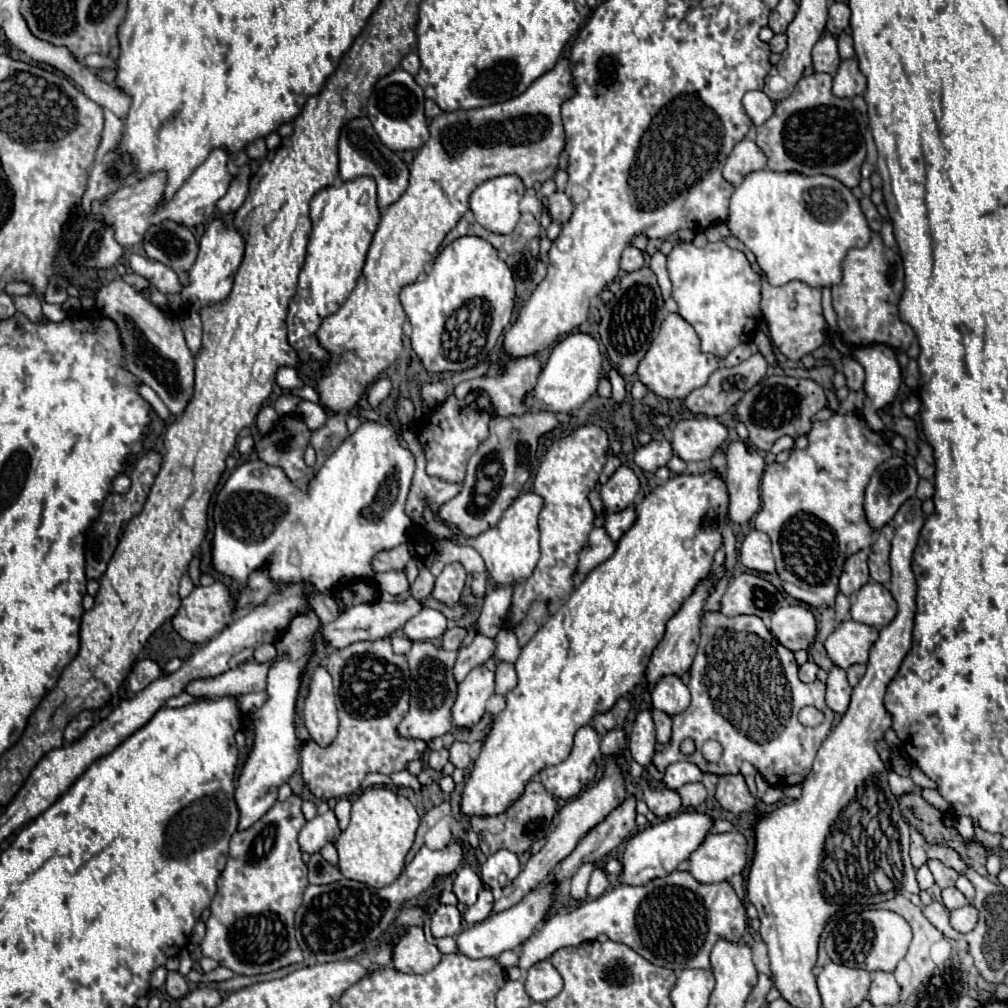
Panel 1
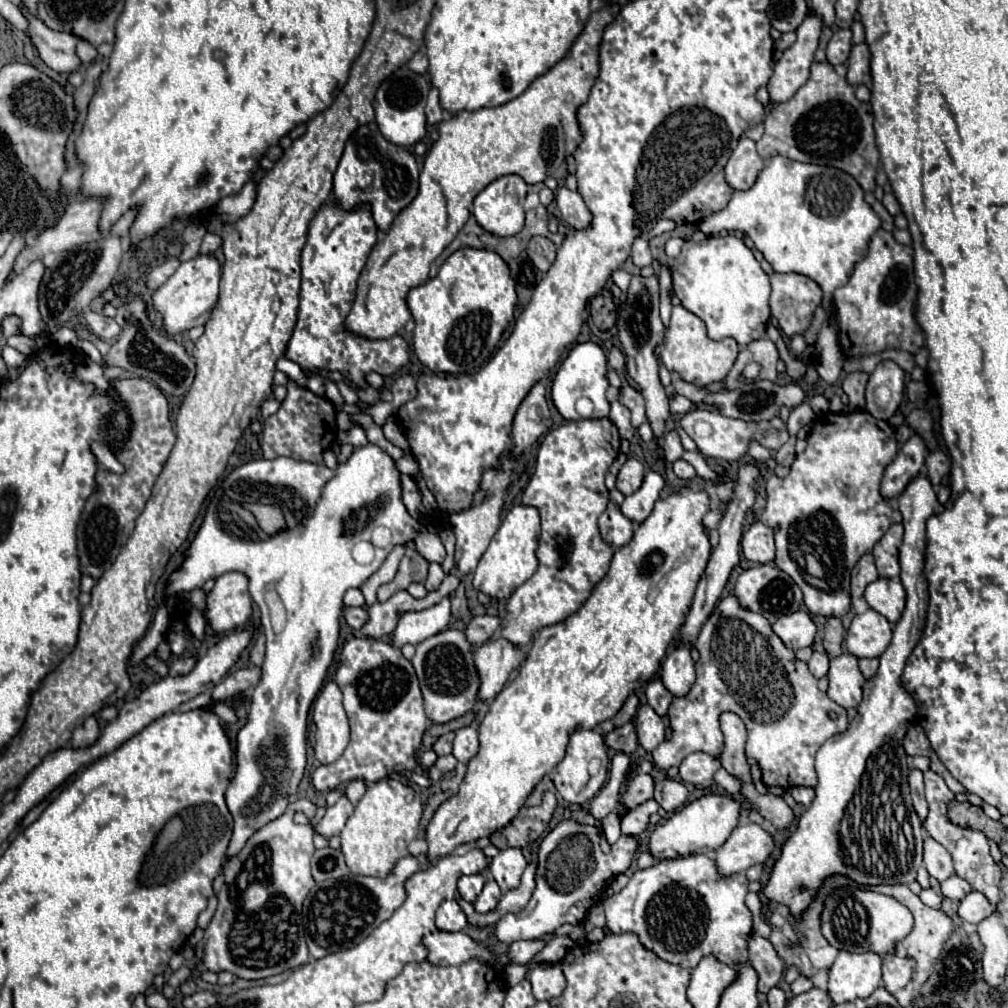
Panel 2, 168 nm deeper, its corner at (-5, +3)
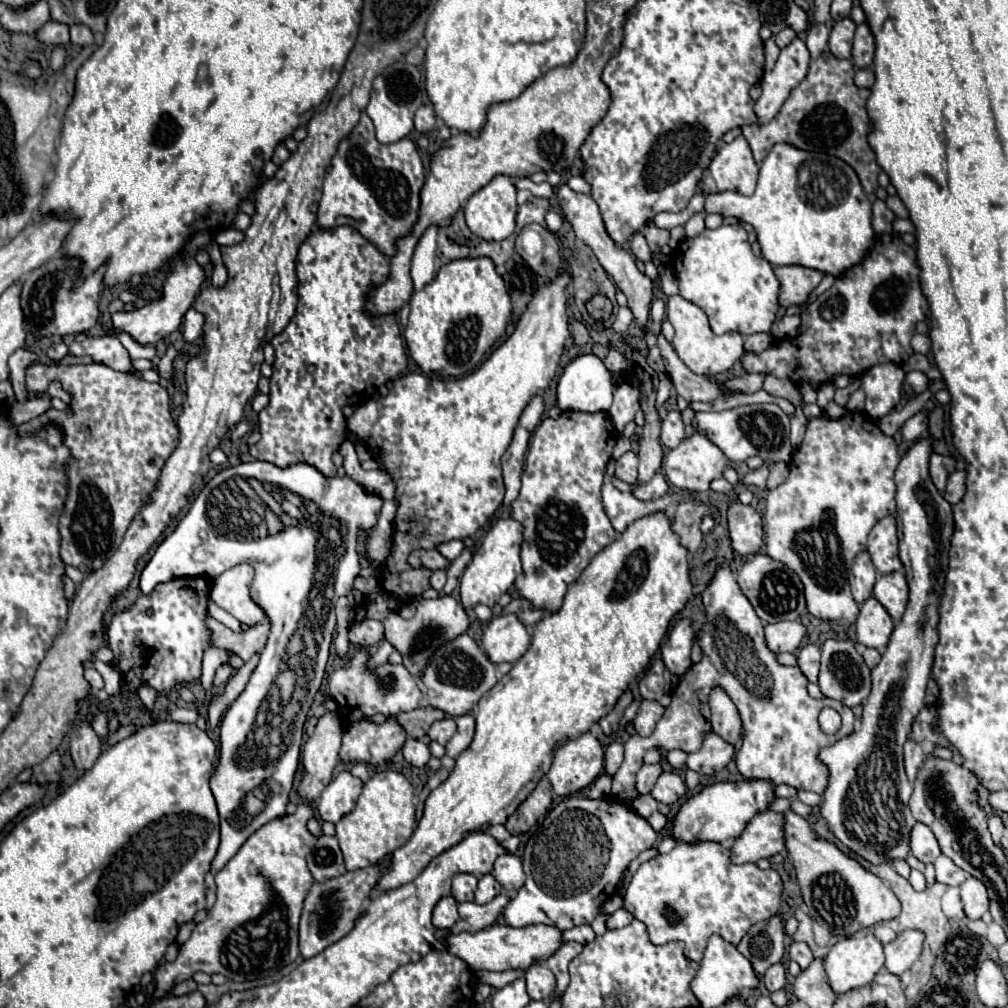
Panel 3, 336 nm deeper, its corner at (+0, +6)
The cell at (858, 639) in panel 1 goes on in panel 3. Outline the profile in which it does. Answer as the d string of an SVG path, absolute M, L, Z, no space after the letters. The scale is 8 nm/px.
M869 597L861 605L861 611L855 623L855 633L857 633L857 641L865 647L877 649L887 645L893 633L893 619L875 597Z

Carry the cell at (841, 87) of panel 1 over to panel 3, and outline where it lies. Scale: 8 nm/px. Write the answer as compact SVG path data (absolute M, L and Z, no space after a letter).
M861 23L855 31L855 39L853 39L853 63L855 67L867 69L873 65L873 55L875 55L875 41L873 41L873 33L869 29L867 23Z

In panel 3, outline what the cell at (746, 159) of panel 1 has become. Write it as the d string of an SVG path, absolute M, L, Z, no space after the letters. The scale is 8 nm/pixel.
M743 135L733 143L719 145L709 169L717 191L737 191L741 195L751 195L755 191L759 169Z

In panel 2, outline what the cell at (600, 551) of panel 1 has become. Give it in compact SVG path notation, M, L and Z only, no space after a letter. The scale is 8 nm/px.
M612 502L608 504L606 512L600 516L598 526L602 540L606 540L606 544L610 544L612 548L620 548L628 544L634 532L634 524L628 518L624 518L622 512Z

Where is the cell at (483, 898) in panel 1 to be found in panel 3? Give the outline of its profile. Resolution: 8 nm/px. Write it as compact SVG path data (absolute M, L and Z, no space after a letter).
M483 875L479 877L477 893L475 893L475 903L489 903L495 895L501 893L501 885L493 875Z

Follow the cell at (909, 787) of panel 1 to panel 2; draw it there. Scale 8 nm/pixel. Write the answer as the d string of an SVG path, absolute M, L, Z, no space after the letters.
M932 770L924 772L924 786L926 786L926 802L930 806L930 814L924 820L926 832L950 852L950 856L954 860L956 874L960 878L964 878L974 890L982 892L992 904L996 904L996 900L998 900L998 884L1000 884L1000 868L990 856L986 836L982 832L976 832L976 830L970 830L970 828L960 828L960 826L954 826L954 824L948 822L946 806L954 798L954 792L948 790L948 786L944 784L944 780L938 774L934 774Z

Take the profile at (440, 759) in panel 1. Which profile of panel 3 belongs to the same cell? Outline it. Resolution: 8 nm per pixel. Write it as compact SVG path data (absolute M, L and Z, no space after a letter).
M445 717L445 719L441 719L441 721L435 721L435 723L431 725L431 729L429 729L427 735L431 737L431 741L437 741L437 743L445 745L445 743L453 737L455 729L457 729L457 725L455 725L453 717Z

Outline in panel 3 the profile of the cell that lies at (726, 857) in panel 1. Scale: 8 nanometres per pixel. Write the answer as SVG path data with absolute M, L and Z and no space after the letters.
M763 811L755 815L731 847L735 863L755 863L785 851L785 815Z

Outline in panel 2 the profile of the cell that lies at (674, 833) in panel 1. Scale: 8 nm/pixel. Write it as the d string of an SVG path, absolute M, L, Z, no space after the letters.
M702 796L678 812L674 812L666 822L658 824L648 842L650 854L660 862L660 860L676 860L680 856L692 856L692 854L712 854L718 850L730 832L736 828L740 816L740 802L730 800L726 796Z

